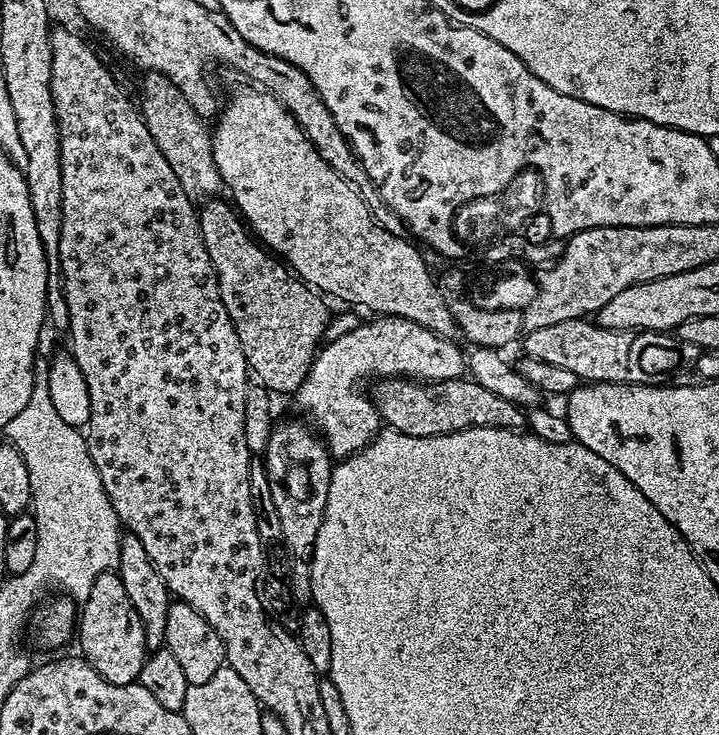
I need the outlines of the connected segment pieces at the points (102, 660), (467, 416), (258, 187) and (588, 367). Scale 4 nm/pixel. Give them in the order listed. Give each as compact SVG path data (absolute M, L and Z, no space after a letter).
M103 572L94 578L94 586L90 586L90 594L82 601L82 607L78 612L78 640L80 636L79 655L84 661L106 682L115 684L135 684L139 681L140 671L144 665L150 649L146 642L146 630L142 626L142 618L138 618L138 610L134 610L134 602L130 602L126 594L126 586L122 586L122 578L115 572Z
M380 378L375 384L376 389L371 389L370 395L380 412L381 421L402 434L430 438L467 428L520 430L526 424L525 409L514 402L506 402L506 398L498 398L498 394L486 390L486 386L478 386L478 382L471 378L431 382L407 378Z
M252 86L247 87L248 88L242 89L241 92L234 93L233 96L229 98L228 105L226 105L225 108L223 105L222 111L215 121L215 123L217 122L216 128L214 124L214 131L212 132L212 153L214 154L216 169L218 170L226 192L228 188L229 194L227 193L227 195L230 197L231 203L234 205L237 213L242 217L245 225L255 233L260 243L275 253L295 275L299 276L305 284L315 288L317 292L323 294L325 297L331 298L333 301L335 301L334 299L345 300L345 302L348 303L345 305L348 306L361 304L362 307L369 308L369 310L372 311L369 313L372 314L410 318L410 322L418 322L418 326L426 326L426 330L430 330L442 338L456 340L458 336L456 319L453 318L452 312L444 300L444 289L440 287L437 277L435 275L432 277L432 272L428 269L427 262L420 257L421 249L417 247L411 239L390 234L390 230L383 228L383 226L373 218L370 210L366 206L366 202L362 202L362 198L354 190L354 186L346 183L338 174L338 170L330 167L326 162L326 158L322 158L322 154L318 154L315 146L305 138L302 126L298 126L296 119L294 119L269 92L257 90Z
M581 318L579 320L567 320L566 322L554 322L554 326L542 326L542 330L534 330L527 333L523 337L522 345L524 344L523 355L530 360L537 360L538 362L550 362L550 366L562 366L566 370L570 370L576 375L577 381L591 382L594 384L658 384L663 385L665 381L671 377L672 373L688 368L695 360L700 357L702 351L698 346L693 346L691 342L682 342L682 338L678 338L672 332L645 332L632 331L626 328L604 328L600 324L593 322L588 318Z

